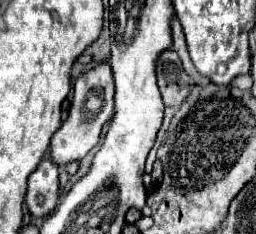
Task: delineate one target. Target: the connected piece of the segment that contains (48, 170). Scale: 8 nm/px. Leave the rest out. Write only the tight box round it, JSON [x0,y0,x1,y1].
[27,155,59,217]

